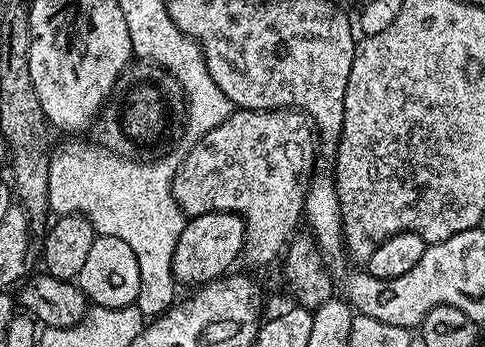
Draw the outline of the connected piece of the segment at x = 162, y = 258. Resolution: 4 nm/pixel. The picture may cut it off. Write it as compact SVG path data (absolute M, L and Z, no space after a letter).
M90 143L65 145L50 156L49 163L50 210L57 215L79 213L89 220L94 234L102 233L102 238L131 247L139 263L141 280L135 302L137 310L146 319L168 311L179 290L179 282L171 271L171 255L175 255L175 243L179 243L187 220L173 194L178 158L162 155L151 161L134 161Z

